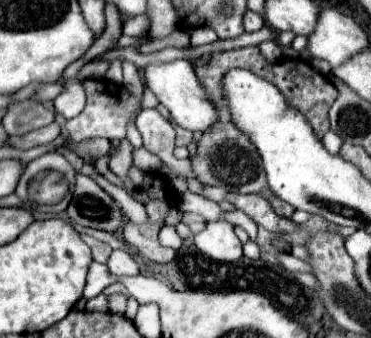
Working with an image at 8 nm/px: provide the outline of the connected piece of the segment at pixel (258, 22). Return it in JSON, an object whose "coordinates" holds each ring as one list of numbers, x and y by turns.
{"coordinates":[[246,10,246,14,244,14,244,30,246,30,246,32,256,32,256,30,260,30,262,26,264,26,264,20,262,20,256,12]]}

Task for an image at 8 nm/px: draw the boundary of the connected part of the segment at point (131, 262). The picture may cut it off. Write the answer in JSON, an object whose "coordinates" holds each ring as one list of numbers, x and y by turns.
{"coordinates":[[114,250,106,266,114,276,136,276,140,272,136,258,126,250]]}

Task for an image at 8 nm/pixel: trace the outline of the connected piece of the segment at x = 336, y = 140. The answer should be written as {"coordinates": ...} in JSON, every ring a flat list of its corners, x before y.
{"coordinates":[[330,130,330,132,326,132,322,144,328,148,330,154,338,154,340,152,340,146,342,146,342,138,338,134,332,134,332,130]]}

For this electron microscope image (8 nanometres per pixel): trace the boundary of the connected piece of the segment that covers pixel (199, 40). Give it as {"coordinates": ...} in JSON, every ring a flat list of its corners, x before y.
{"coordinates":[[206,26,204,28,194,28,190,38,192,38,192,46,202,46,202,44,210,44,210,42,218,40,216,32,212,28,206,28]]}

